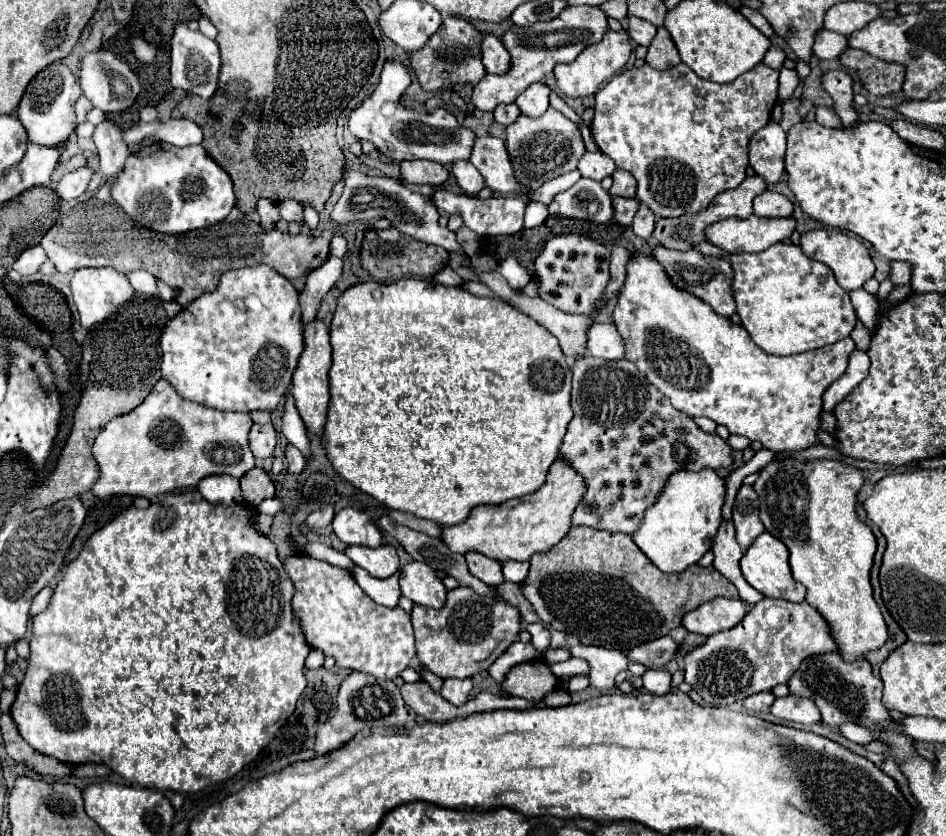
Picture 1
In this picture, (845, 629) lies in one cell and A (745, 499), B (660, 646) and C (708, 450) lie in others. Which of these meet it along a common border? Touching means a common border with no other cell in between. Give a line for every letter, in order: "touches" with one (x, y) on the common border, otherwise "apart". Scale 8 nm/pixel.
A: touches (758, 507)
B: apart
C: apart

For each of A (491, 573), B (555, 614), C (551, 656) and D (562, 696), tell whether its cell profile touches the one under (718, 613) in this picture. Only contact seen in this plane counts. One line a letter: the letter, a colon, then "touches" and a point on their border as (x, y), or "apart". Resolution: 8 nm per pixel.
A: apart
B: touches (706, 602)
C: apart
D: apart

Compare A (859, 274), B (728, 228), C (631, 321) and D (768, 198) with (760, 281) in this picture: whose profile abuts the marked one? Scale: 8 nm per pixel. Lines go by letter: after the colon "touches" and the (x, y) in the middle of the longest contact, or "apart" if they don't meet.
A: touches (826, 265)
B: touches (756, 252)
C: touches (788, 354)
D: apart

